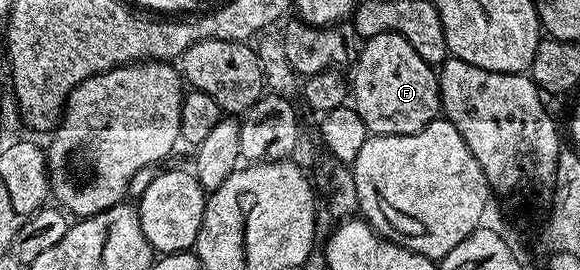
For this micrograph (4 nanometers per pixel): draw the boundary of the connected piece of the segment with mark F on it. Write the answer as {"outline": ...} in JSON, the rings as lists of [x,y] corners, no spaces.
{"outline":[[[397,33],[367,38],[355,58],[356,74],[350,77],[350,97],[369,134],[410,135],[437,120],[441,112],[438,73]]]}

